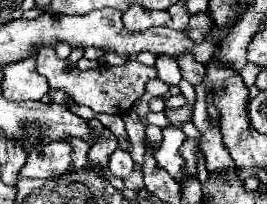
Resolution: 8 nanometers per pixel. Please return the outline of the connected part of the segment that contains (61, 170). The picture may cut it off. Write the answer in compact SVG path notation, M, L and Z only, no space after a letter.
M55 141L33 149L25 163L25 177L51 179L73 171L73 145L67 141Z

